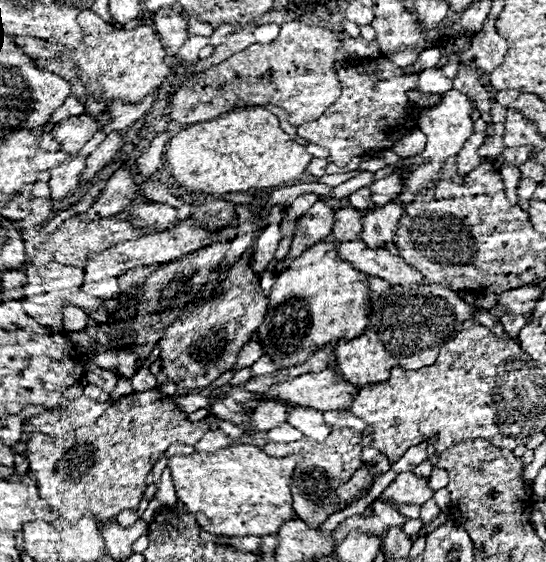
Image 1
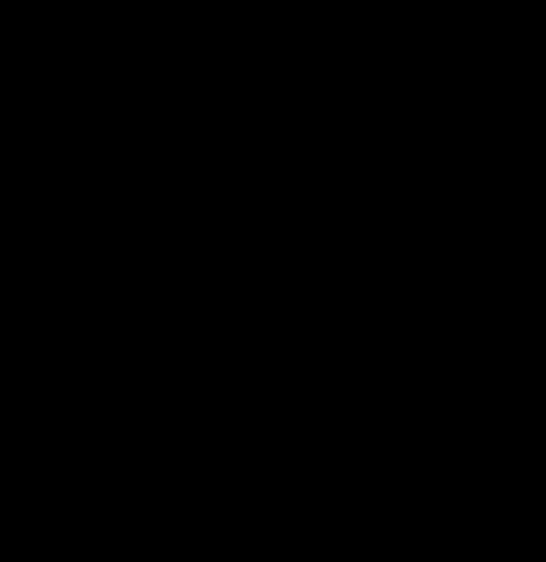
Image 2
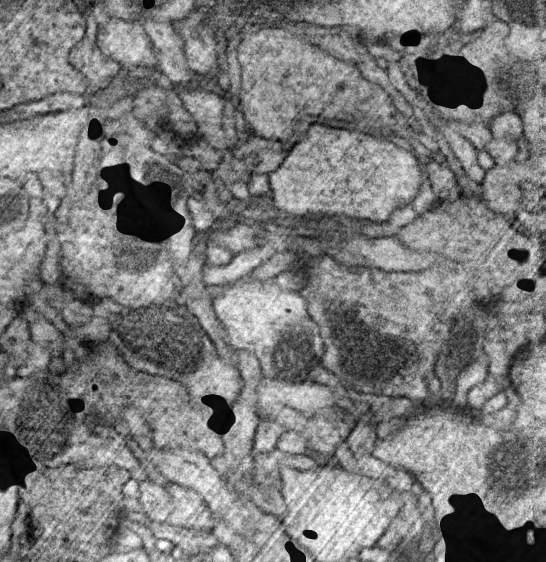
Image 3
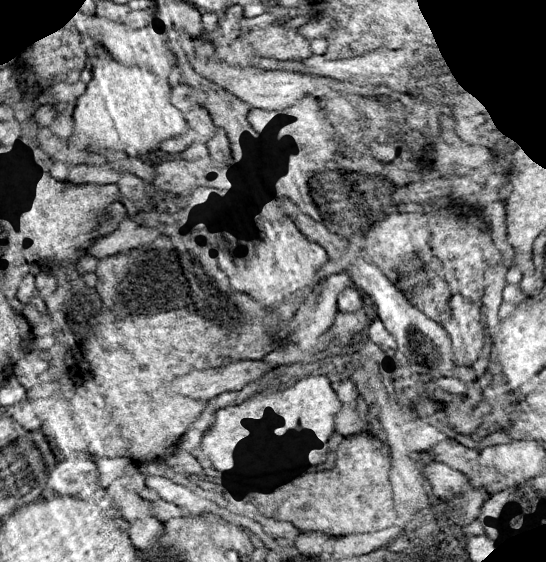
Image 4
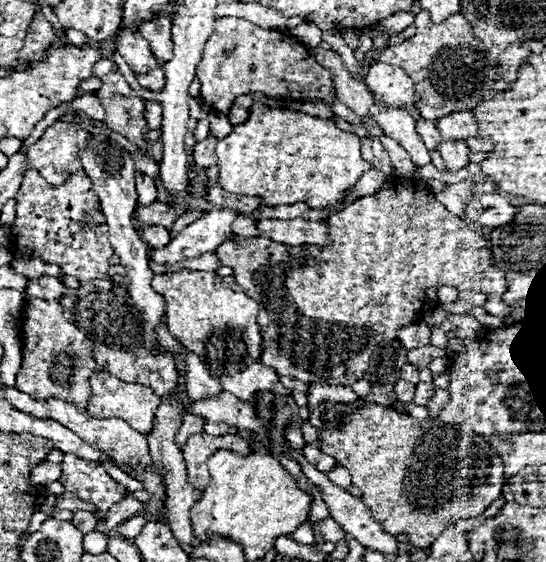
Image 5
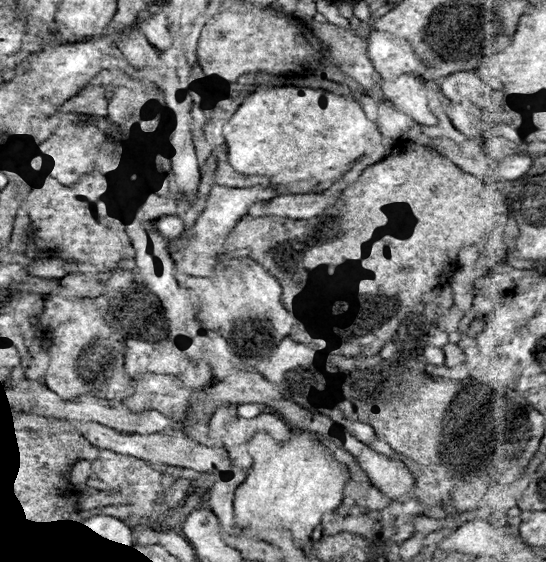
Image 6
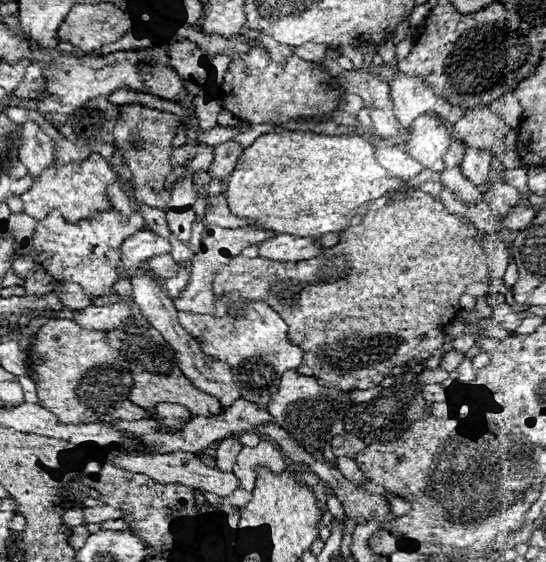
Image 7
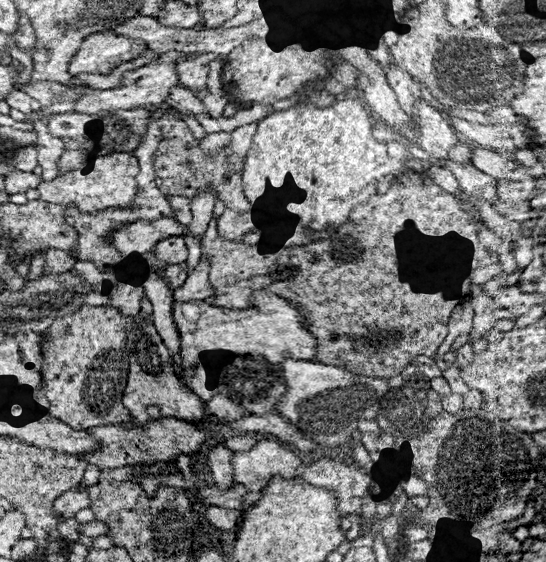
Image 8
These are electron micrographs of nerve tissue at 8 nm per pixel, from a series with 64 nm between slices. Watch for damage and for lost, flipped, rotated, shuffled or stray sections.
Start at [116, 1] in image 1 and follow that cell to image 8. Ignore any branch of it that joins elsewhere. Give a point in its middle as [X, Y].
[463, 9]

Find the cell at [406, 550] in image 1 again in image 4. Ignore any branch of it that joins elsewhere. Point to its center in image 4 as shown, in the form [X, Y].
[215, 1]

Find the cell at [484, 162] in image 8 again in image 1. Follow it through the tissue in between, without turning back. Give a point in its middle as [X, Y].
[73, 133]

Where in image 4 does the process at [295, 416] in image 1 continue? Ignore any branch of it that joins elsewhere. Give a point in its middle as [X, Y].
[217, 146]

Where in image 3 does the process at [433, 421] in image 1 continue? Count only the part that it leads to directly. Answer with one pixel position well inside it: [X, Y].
[64, 418]

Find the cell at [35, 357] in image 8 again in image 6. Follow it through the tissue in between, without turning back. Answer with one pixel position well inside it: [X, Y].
[3, 326]

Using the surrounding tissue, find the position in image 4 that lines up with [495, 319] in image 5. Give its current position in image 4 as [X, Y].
[7, 386]

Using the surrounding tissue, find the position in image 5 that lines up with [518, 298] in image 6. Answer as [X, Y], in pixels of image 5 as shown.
[492, 344]

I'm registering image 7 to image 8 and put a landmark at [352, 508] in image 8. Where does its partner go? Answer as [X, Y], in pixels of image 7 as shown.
[325, 513]

